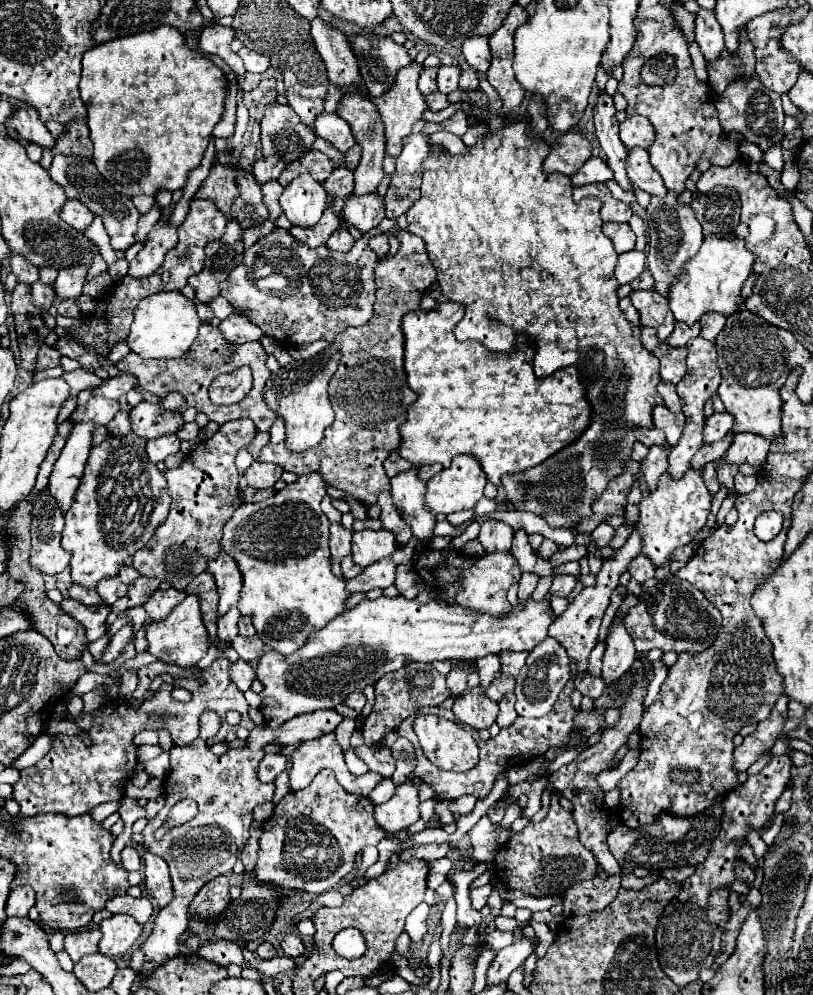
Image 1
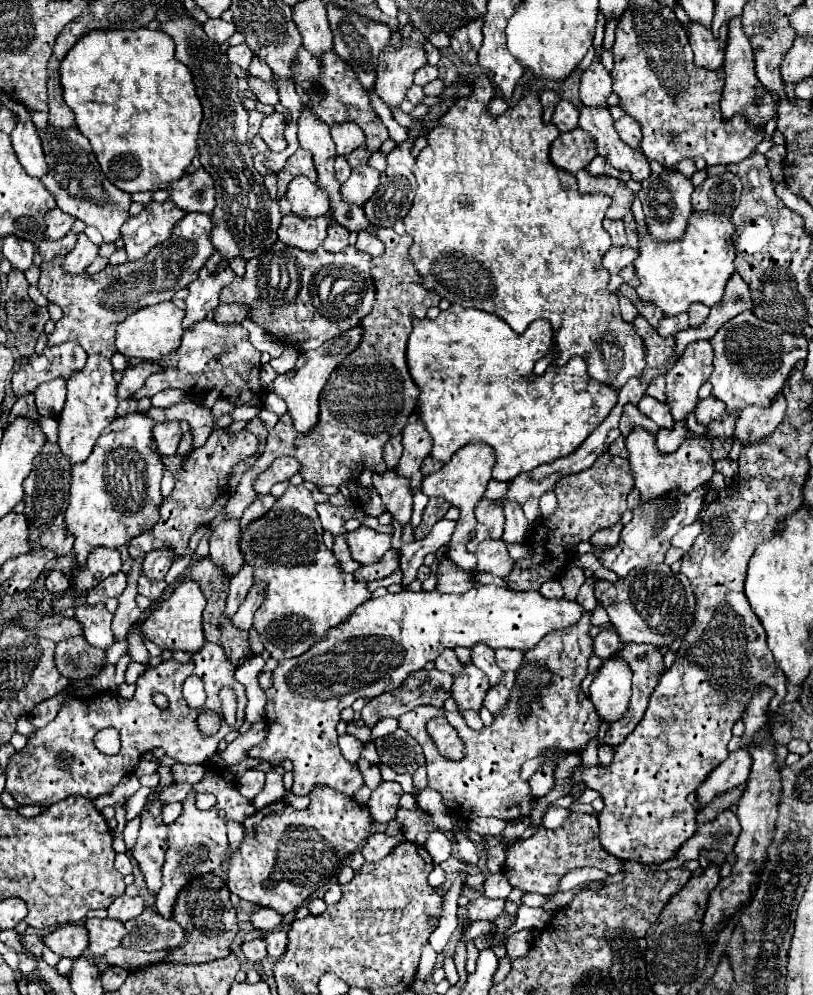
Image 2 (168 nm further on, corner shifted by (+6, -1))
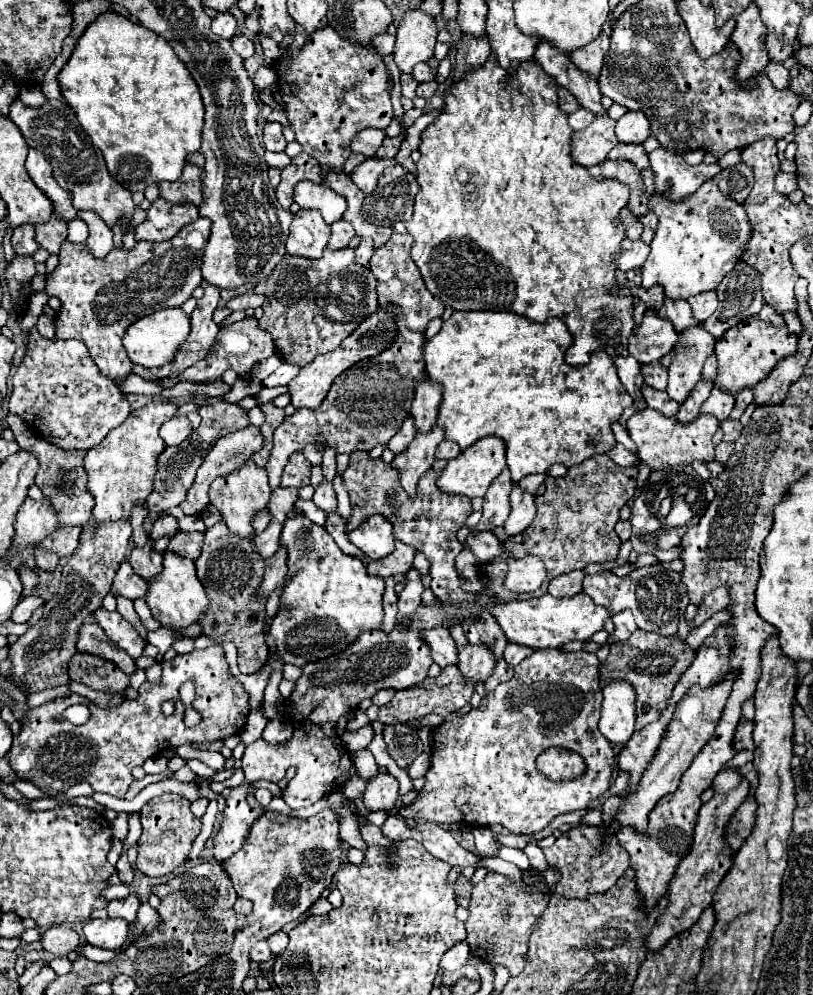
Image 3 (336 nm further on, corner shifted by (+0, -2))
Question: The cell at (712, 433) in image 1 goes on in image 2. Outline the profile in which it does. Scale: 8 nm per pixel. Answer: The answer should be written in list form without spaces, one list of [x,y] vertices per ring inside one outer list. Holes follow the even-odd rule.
[[[709,396],[707,400],[701,400],[701,402],[697,404],[697,410],[695,410],[697,422],[699,422],[701,426],[709,426],[711,422],[719,420],[723,412],[725,412],[725,404],[723,404],[721,400],[713,398],[713,396]]]

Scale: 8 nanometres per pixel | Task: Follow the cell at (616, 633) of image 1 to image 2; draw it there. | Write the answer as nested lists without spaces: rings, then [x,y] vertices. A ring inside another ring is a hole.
[[[615,656],[607,658],[601,664],[589,692],[589,698],[603,722],[619,720],[625,714],[631,696],[631,668],[627,668],[623,660],[615,660]]]

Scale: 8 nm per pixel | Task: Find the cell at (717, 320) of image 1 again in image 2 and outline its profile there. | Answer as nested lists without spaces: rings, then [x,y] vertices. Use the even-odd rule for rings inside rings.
[[[691,304],[689,308],[689,324],[691,328],[697,328],[699,324],[703,324],[709,316],[709,308],[703,306],[703,304]]]

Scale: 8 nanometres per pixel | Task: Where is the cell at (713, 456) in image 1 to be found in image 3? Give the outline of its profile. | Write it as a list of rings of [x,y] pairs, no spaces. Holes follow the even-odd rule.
[[[741,389],[741,393],[737,393],[737,397],[735,397],[735,407],[733,407],[733,411],[731,411],[729,417],[731,419],[739,419],[751,401],[753,401],[751,389]]]

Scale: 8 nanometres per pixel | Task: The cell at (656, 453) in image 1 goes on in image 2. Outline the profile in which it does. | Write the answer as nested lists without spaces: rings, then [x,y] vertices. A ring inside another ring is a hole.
[[[675,424],[673,430],[659,430],[655,444],[657,444],[659,452],[671,454],[681,446],[683,440],[685,440],[685,426],[683,424]]]

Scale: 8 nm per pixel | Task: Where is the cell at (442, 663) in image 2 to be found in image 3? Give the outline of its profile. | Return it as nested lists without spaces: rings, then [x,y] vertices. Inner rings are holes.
[[[437,627],[437,629],[429,629],[423,633],[425,643],[431,649],[431,657],[439,667],[447,667],[447,665],[455,665],[457,663],[457,645],[449,633],[449,629],[445,627]]]

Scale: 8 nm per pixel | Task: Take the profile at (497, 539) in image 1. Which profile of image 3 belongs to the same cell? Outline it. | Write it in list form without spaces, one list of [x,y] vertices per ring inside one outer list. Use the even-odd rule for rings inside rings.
[[[503,469],[493,481],[483,497],[483,517],[479,521],[479,529],[493,529],[497,525],[503,525],[509,517],[509,491],[513,487],[513,481],[509,477],[509,469]]]

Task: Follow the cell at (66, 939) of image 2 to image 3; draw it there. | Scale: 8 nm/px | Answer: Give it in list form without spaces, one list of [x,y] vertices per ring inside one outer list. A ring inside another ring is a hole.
[[[65,925],[51,927],[43,933],[41,945],[45,951],[49,951],[57,957],[65,957],[69,951],[79,949],[79,935],[77,935],[77,931],[73,931],[71,927],[65,927]]]

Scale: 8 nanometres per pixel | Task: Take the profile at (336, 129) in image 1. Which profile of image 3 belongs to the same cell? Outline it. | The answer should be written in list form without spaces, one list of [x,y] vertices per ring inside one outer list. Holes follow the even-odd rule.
[[[363,129],[357,133],[357,137],[353,137],[351,149],[355,153],[363,153],[365,157],[373,157],[377,153],[377,149],[383,145],[385,137],[387,135],[383,129]]]

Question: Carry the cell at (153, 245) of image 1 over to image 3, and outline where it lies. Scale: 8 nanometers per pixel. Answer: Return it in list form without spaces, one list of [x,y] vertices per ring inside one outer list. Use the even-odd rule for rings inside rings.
[[[157,199],[149,211],[147,219],[137,225],[137,241],[167,241],[175,237],[183,225],[199,219],[195,205],[169,205],[165,199]]]

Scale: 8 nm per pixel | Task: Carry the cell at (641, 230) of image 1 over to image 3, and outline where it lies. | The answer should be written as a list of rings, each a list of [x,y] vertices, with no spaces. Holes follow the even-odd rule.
[[[649,211],[649,213],[643,215],[639,221],[643,223],[643,235],[641,235],[641,239],[643,239],[645,243],[651,243],[653,235],[655,235],[655,229],[657,229],[657,215]]]

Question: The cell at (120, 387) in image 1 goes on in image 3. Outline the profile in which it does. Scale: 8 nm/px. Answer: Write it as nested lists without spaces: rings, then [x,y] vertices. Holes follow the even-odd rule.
[[[205,285],[205,295],[197,301],[195,311],[191,313],[191,333],[185,343],[177,349],[173,359],[173,371],[181,373],[183,369],[195,365],[209,355],[209,349],[215,345],[219,327],[213,323],[213,311],[219,305],[219,291],[215,285]]]

